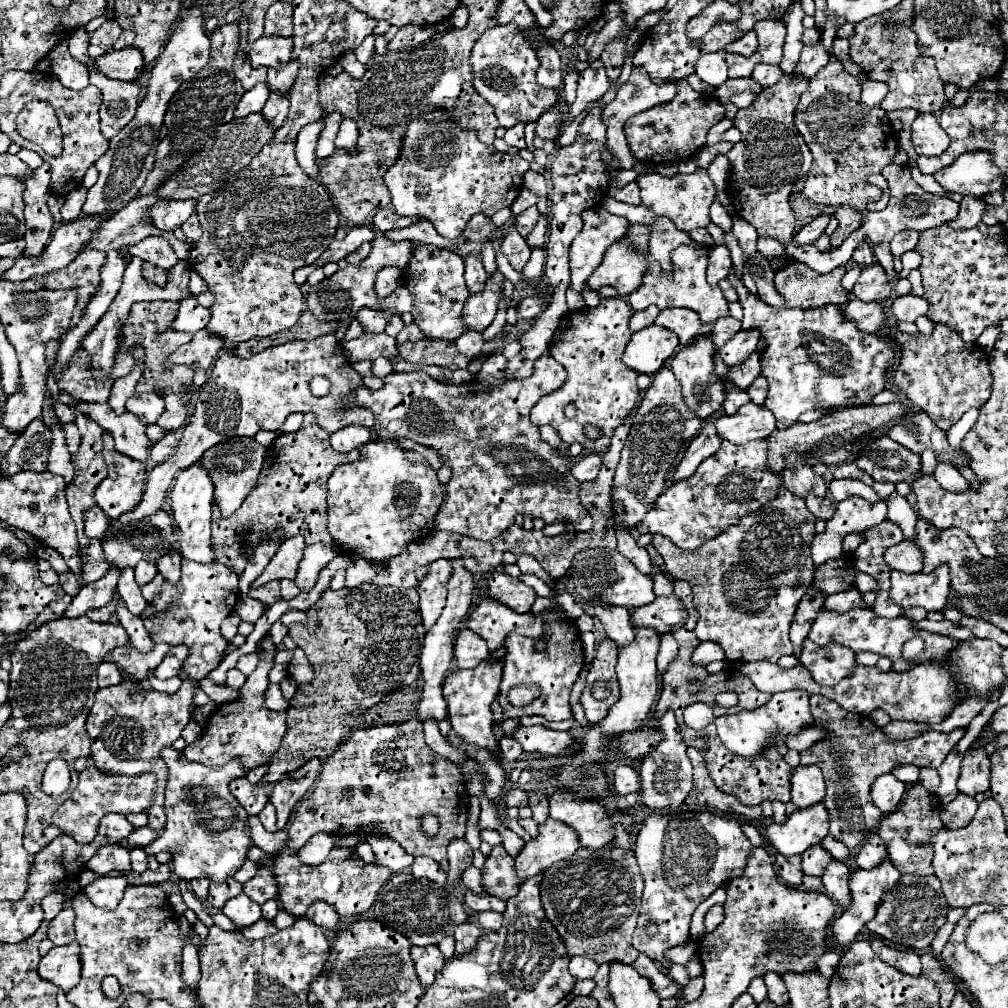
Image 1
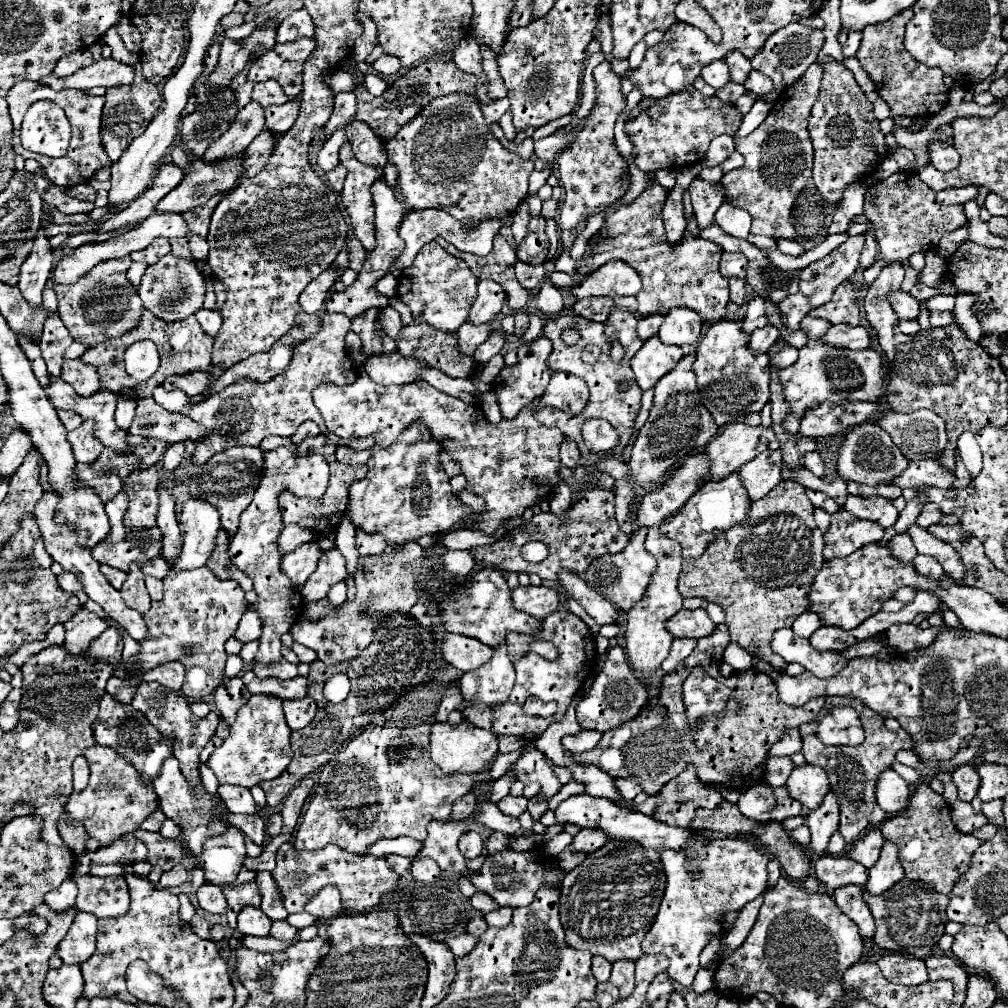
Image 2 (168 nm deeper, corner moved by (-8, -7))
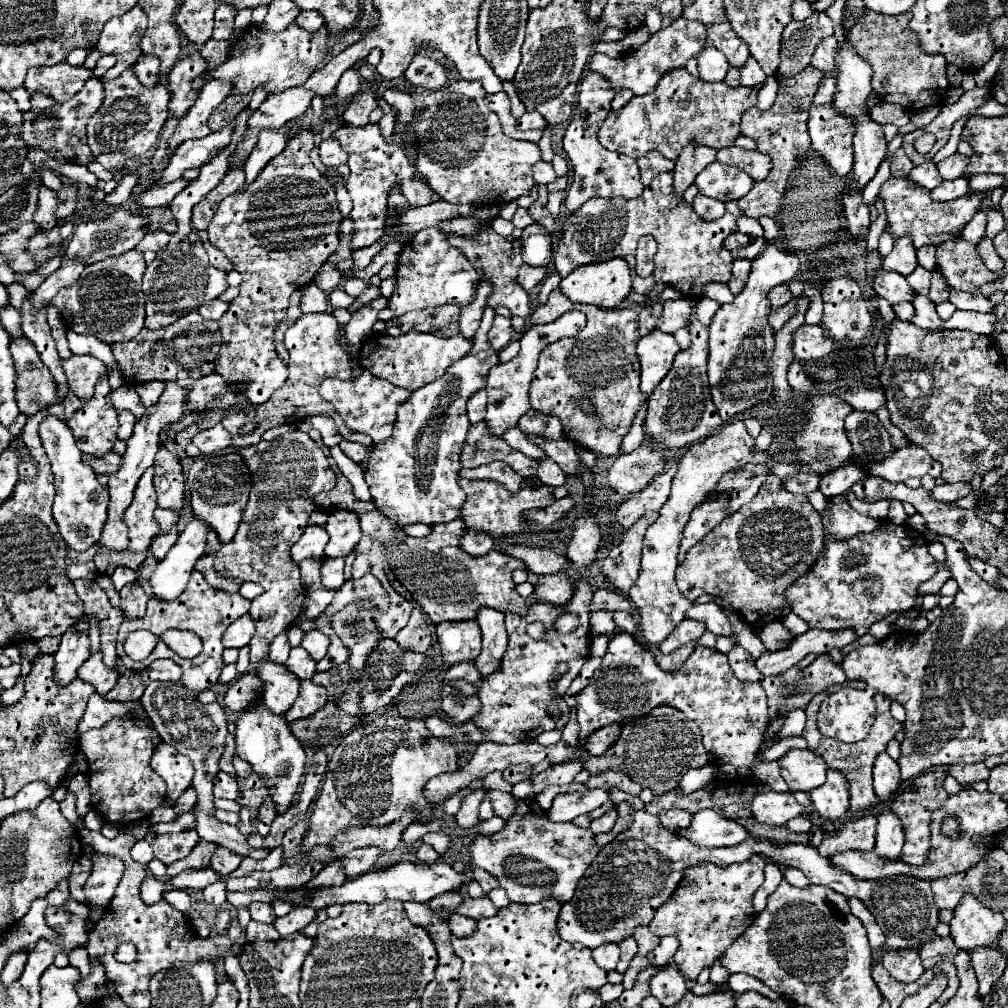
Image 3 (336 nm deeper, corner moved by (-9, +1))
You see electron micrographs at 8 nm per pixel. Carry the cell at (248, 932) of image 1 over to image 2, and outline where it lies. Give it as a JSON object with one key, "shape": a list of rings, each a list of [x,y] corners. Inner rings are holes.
{"shape":[[[272,922],[270,936],[272,938],[278,938],[282,942],[292,942],[296,938],[296,928],[290,926],[288,922]]]}

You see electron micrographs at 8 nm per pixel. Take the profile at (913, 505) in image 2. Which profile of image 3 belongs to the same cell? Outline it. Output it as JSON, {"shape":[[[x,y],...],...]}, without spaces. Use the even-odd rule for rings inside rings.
{"shape":[[[967,482],[943,484],[943,486],[935,486],[931,492],[933,492],[933,498],[939,502],[955,502],[971,492],[971,484],[967,484]]]}

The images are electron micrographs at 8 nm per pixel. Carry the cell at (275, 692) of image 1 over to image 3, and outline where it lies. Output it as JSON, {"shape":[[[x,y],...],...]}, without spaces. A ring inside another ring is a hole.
{"shape":[[[301,680],[299,698],[293,704],[293,708],[285,714],[285,718],[287,722],[293,722],[297,718],[307,718],[315,714],[319,708],[323,708],[325,702],[327,702],[327,690],[323,686],[317,686],[311,680]]]}

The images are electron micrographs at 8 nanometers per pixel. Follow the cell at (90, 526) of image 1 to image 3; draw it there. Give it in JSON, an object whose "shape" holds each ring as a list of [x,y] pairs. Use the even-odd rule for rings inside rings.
{"shape":[[[49,416],[41,422],[41,440],[43,448],[51,460],[53,474],[55,474],[55,502],[53,502],[53,518],[59,526],[61,536],[65,538],[67,546],[73,550],[87,550],[101,538],[101,530],[107,520],[107,502],[109,494],[107,488],[101,486],[93,474],[93,470],[81,462],[81,452],[75,446],[75,438],[65,422]]]}

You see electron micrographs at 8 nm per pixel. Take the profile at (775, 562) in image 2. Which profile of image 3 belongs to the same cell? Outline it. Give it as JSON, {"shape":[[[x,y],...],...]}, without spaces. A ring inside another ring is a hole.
{"shape":[[[769,474],[749,504],[727,516],[687,552],[685,562],[677,568],[677,586],[691,602],[701,594],[725,598],[757,630],[791,612],[783,592],[811,568],[823,546],[821,514],[809,504],[807,496],[787,492],[781,480]]]}

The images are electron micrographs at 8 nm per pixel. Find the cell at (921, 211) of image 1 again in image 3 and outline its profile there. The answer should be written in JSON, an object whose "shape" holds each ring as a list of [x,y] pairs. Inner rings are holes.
{"shape":[[[889,178],[883,186],[879,196],[885,200],[885,212],[889,220],[889,232],[899,238],[901,234],[913,236],[915,248],[929,246],[929,244],[943,244],[949,238],[961,236],[963,228],[971,222],[975,212],[979,210],[985,192],[969,192],[955,202],[935,202],[929,198],[929,190],[915,186],[909,178]]]}

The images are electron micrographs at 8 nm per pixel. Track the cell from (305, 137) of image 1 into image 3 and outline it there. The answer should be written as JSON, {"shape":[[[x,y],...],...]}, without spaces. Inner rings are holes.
{"shape":[[[348,69],[341,76],[337,84],[337,98],[339,100],[346,100],[349,97],[359,94],[359,76],[354,69]]]}

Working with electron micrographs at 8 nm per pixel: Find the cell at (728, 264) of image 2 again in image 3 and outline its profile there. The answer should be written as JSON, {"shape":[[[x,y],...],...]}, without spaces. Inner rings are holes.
{"shape":[[[733,232],[733,234],[725,240],[725,248],[727,248],[729,252],[735,252],[735,250],[741,250],[741,248],[749,246],[751,242],[753,242],[753,238],[751,238],[751,236],[741,234],[741,232]]]}

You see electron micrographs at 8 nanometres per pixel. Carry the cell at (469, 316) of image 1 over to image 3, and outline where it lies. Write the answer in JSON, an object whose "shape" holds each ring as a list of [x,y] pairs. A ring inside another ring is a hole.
{"shape":[[[409,330],[401,336],[389,336],[389,334],[371,334],[363,340],[361,354],[359,354],[359,366],[369,370],[373,376],[383,378],[395,386],[401,386],[405,390],[417,390],[445,374],[445,370],[451,366],[451,362],[463,358],[471,350],[471,340],[463,338],[461,334],[451,338],[439,338],[425,332]]]}

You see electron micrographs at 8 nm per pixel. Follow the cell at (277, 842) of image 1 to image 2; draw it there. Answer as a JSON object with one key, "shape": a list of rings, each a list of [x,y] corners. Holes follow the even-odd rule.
{"shape":[[[232,814],[228,818],[230,822],[236,822],[236,826],[258,846],[264,846],[266,842],[266,826],[260,816],[250,816],[250,814]]]}

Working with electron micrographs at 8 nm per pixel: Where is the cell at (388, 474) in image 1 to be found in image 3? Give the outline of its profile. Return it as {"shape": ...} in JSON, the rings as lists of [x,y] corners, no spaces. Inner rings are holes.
{"shape":[[[485,308],[481,326],[473,336],[473,346],[467,356],[453,362],[449,370],[435,382],[411,392],[409,400],[397,410],[393,434],[375,444],[367,468],[365,480],[369,484],[373,502],[397,526],[415,522],[443,524],[461,514],[465,492],[457,484],[461,470],[461,446],[469,430],[467,402],[473,392],[487,386],[489,370],[499,362],[497,352],[489,346],[489,330],[493,324],[493,308]]]}

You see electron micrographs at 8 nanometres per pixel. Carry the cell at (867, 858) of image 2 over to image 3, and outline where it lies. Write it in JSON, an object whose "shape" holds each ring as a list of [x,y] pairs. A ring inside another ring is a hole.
{"shape":[[[863,814],[861,818],[847,818],[835,834],[823,838],[817,850],[821,856],[833,856],[847,850],[873,850],[875,830],[877,818],[873,814]]]}

